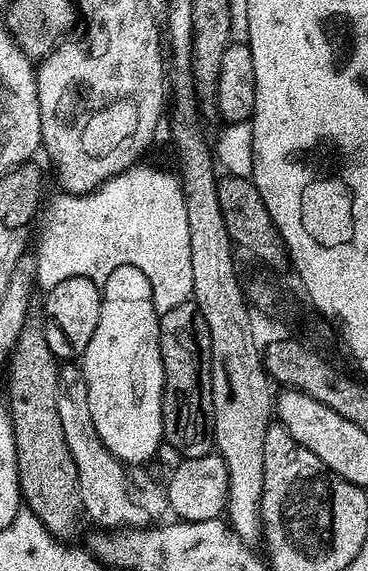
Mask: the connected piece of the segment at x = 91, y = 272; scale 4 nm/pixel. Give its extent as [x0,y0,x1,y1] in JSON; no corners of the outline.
[35,164,193,314]

